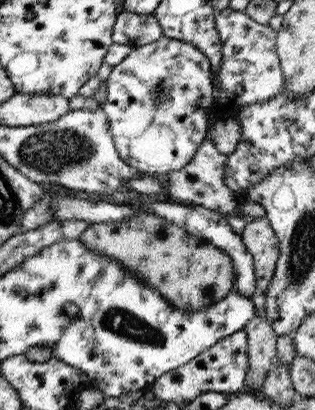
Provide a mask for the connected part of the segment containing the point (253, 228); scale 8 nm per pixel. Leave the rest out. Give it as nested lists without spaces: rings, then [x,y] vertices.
[[[266,216],[247,219],[240,236],[253,258],[256,289],[265,292],[280,256],[278,237]]]

